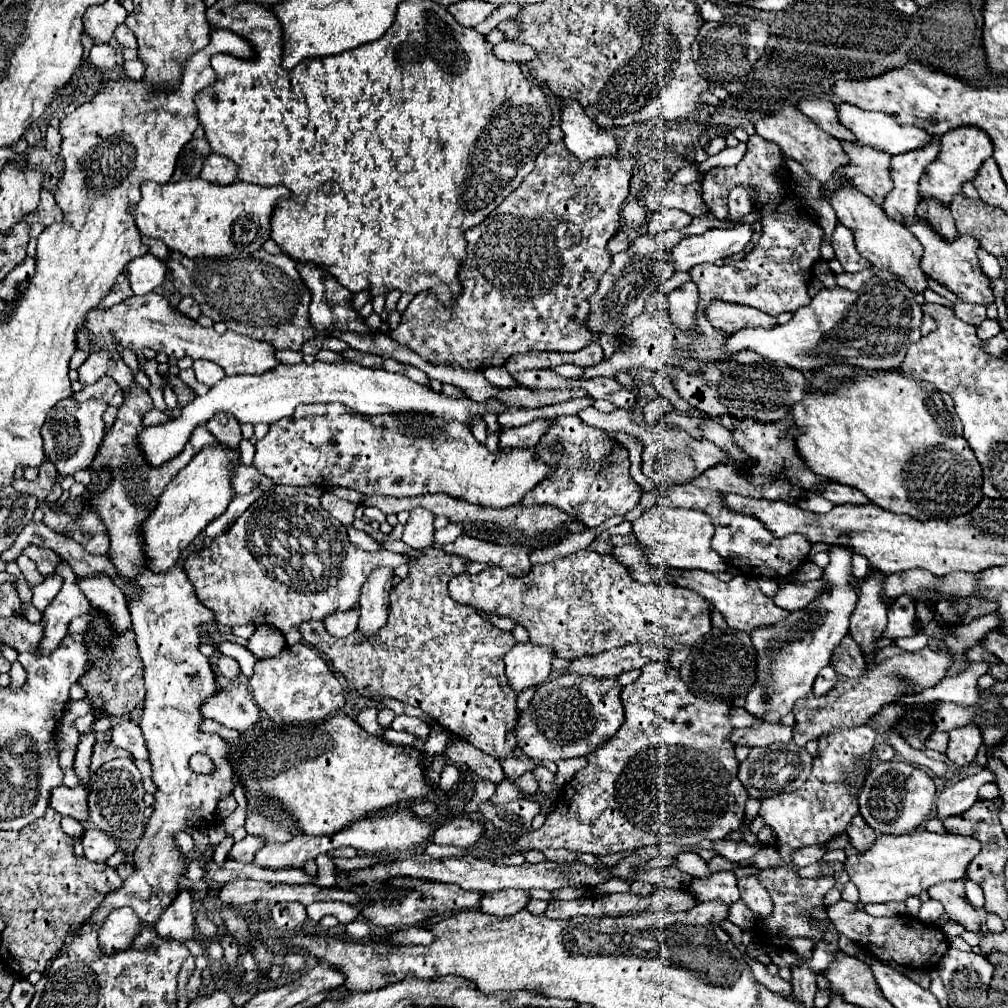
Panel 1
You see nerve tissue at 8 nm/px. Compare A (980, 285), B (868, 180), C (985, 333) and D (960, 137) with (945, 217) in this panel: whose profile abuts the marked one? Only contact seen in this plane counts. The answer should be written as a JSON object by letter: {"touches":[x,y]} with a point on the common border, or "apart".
{"A":{"touches":[936,231]},"B":"apart","C":"apart","D":{"touches":[935,199]}}

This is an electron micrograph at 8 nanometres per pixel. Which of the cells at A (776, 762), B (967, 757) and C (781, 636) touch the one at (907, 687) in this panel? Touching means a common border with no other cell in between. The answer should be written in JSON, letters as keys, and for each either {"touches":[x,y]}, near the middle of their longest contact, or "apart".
{"A":{"touches":[798,744]},"B":"apart","C":{"touches":[799,699]}}

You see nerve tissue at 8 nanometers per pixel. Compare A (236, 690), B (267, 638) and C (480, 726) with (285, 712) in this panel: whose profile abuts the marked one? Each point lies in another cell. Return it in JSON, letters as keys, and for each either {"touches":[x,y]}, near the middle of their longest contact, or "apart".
{"A":{"touches":[252,695]},"B":{"touches":[274,656]},"C":{"touches":[311,646]}}

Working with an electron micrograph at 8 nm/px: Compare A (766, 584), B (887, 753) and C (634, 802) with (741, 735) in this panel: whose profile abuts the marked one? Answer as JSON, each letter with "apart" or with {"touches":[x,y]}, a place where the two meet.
{"A":"apart","B":"apart","C":{"touches":[729,740]}}

